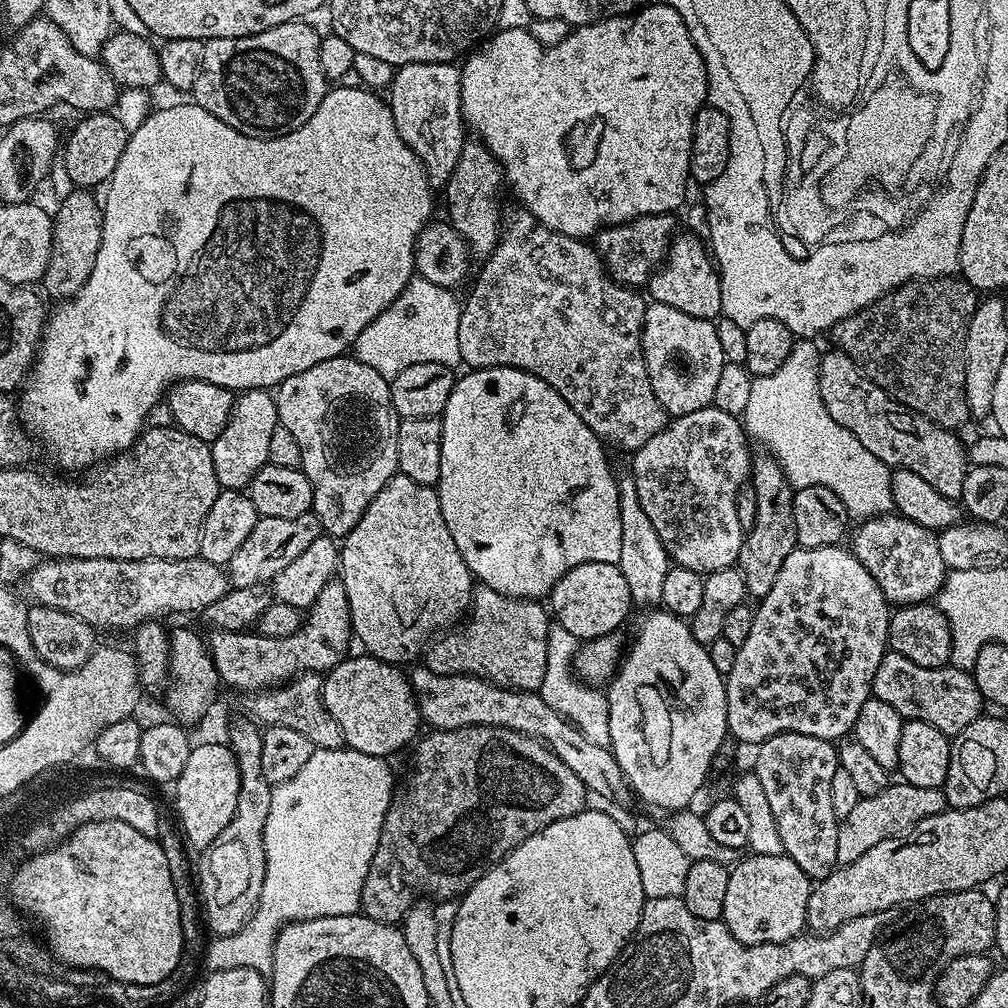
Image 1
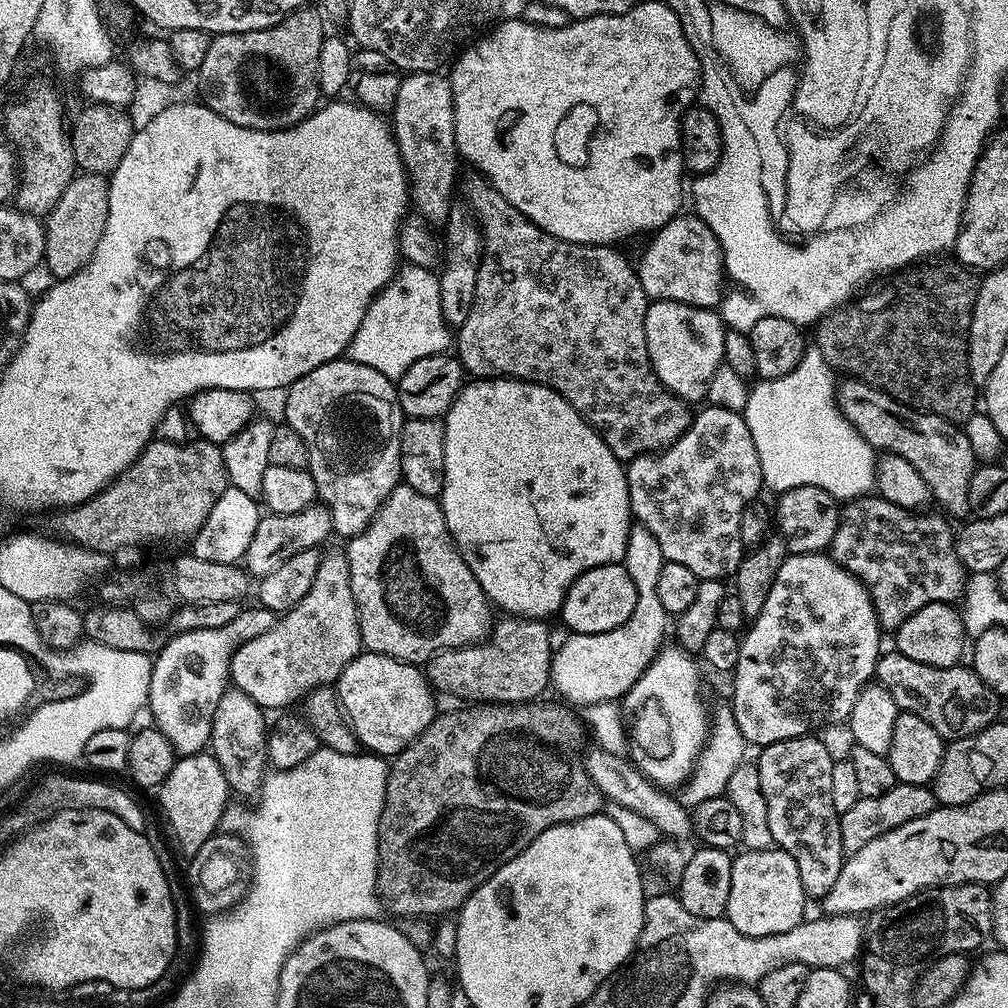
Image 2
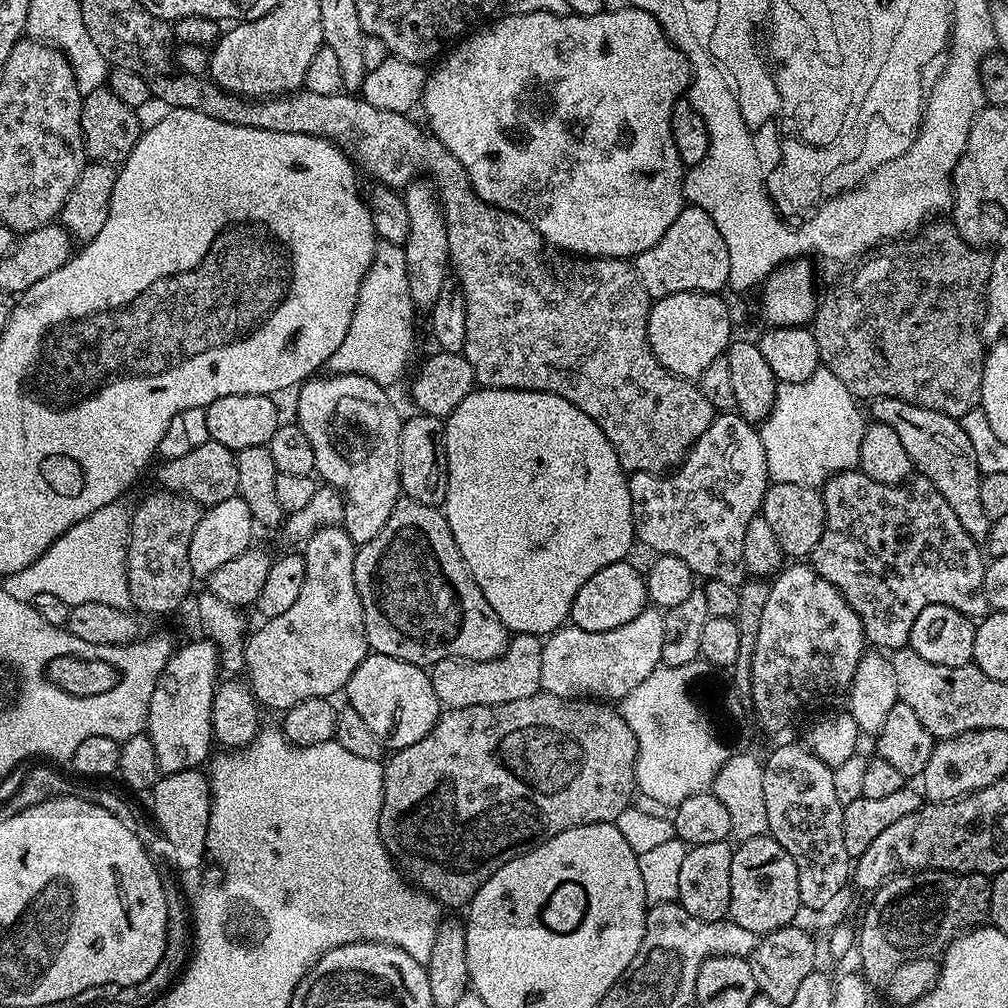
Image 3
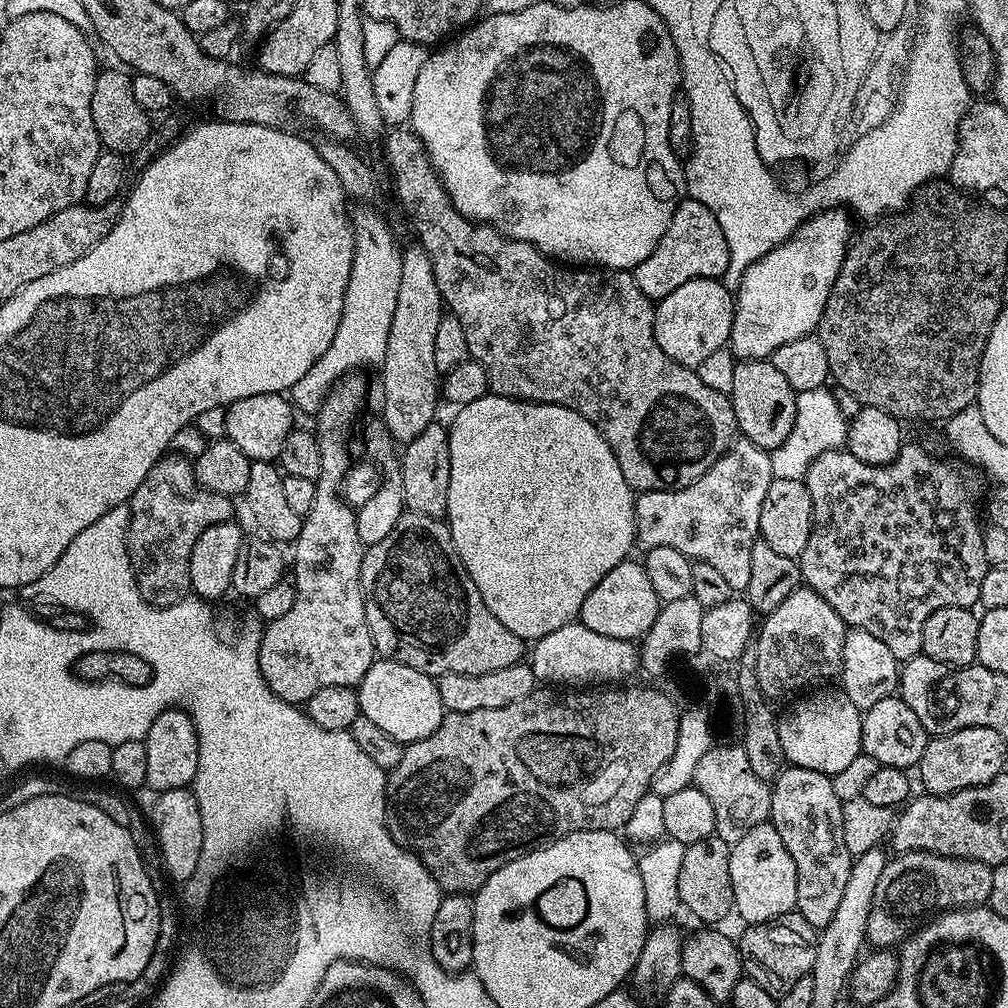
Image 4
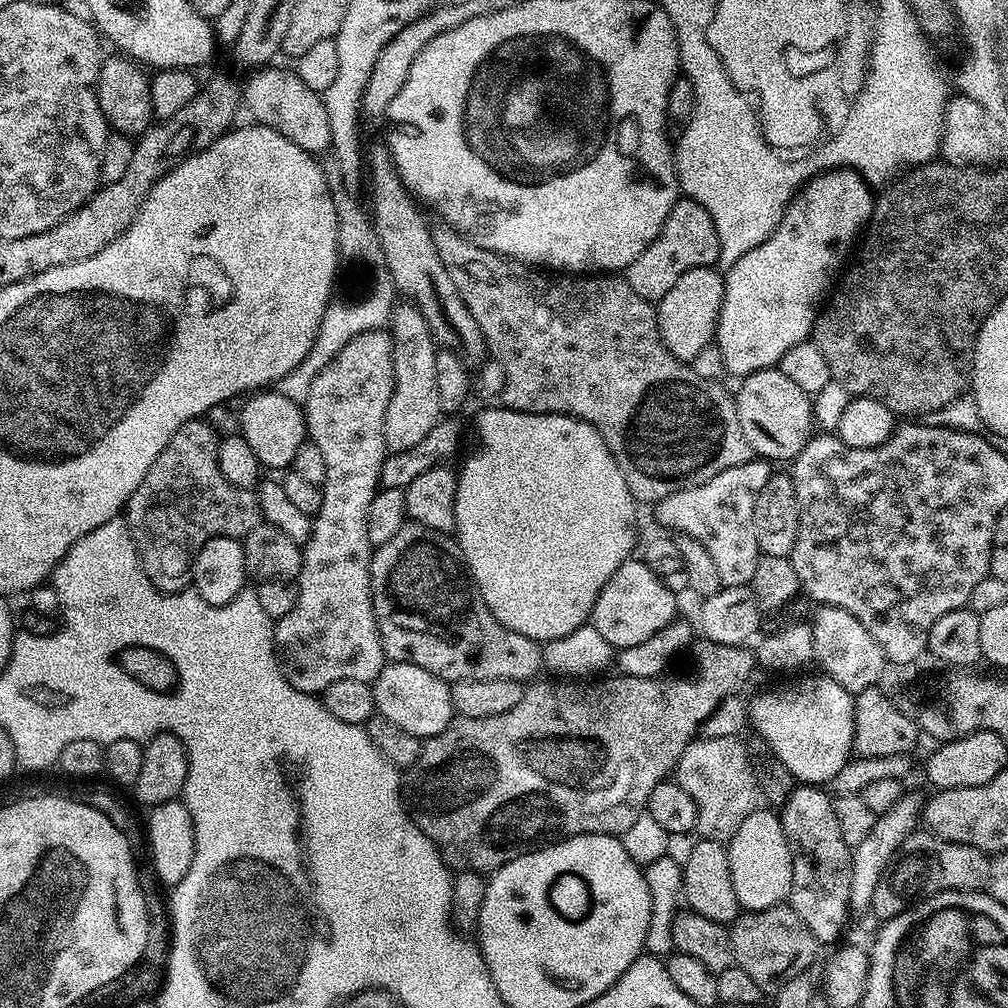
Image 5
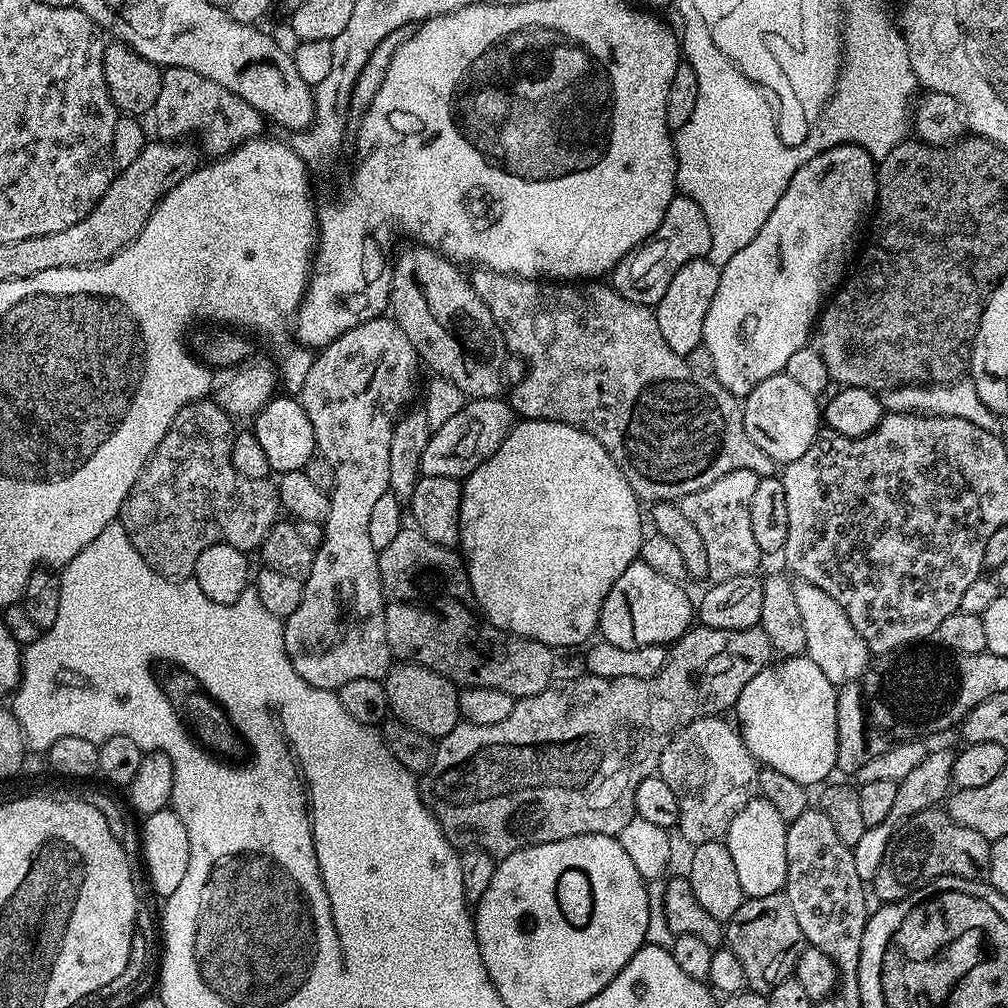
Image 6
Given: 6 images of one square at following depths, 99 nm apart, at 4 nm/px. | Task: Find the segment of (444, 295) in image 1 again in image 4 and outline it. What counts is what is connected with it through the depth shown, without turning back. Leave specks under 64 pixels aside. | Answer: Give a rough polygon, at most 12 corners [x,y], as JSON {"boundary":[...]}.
{"boundary":[[372,209],[351,213],[354,262],[330,350],[294,382],[309,414],[333,384],[383,365],[402,248]]}

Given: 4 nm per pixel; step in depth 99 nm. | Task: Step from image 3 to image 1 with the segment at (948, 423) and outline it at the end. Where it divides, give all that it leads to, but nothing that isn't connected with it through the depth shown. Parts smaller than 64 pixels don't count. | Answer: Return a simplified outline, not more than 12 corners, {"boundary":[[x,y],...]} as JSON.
{"boundary":[[837,348],[819,393],[889,469],[959,501],[965,441],[899,404]]}

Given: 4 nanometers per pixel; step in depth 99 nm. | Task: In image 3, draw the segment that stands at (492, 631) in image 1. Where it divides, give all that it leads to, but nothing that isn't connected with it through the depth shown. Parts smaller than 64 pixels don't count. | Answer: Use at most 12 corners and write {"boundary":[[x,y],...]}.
{"boundary":[[516,634],[498,658],[431,665],[445,709],[541,691],[541,637]]}

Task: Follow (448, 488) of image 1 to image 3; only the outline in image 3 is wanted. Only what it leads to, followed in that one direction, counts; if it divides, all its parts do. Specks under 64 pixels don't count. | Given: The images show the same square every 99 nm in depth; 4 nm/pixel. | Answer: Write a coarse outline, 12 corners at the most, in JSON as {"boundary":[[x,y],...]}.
{"boundary":[[477,387],[442,511],[490,610],[547,637],[634,545],[582,410]]}

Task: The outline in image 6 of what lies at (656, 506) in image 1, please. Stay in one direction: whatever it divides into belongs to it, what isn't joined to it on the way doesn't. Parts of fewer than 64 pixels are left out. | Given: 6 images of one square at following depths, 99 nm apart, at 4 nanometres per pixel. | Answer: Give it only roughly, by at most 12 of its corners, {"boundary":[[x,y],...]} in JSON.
{"boundary":[[730,470],[678,501],[706,546],[712,584],[750,576],[760,477]]}

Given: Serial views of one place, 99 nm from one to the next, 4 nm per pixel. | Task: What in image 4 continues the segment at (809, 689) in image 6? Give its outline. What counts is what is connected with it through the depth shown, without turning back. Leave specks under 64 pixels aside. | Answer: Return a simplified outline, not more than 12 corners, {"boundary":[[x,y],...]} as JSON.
{"boundary":[[816,692],[776,721],[789,765],[833,777],[861,755],[861,709]]}

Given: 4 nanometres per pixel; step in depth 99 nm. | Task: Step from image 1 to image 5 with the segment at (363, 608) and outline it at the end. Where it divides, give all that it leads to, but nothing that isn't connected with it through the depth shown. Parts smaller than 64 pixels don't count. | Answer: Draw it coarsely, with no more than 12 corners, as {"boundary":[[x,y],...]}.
{"boundary":[[445,533],[373,551],[385,657],[528,682],[537,641],[492,617]]}

